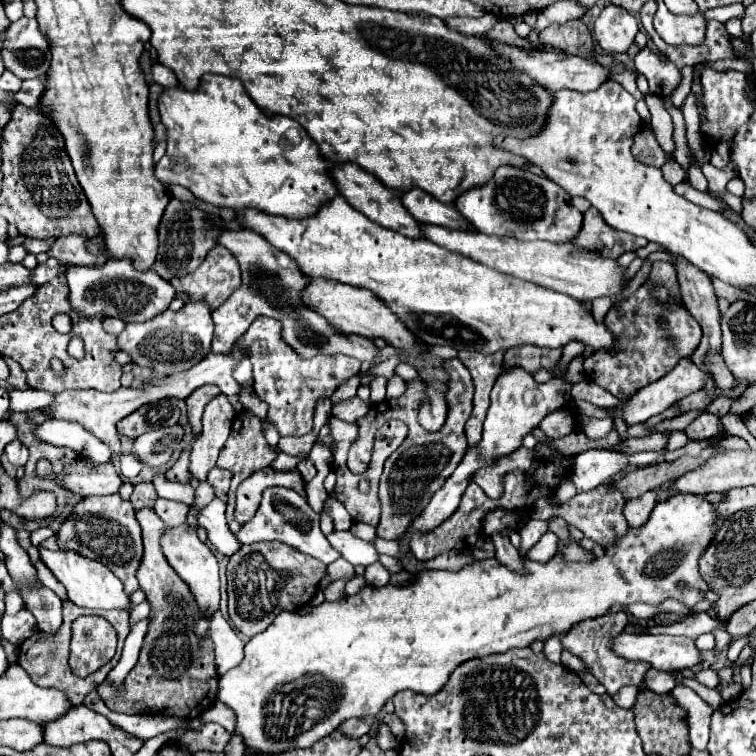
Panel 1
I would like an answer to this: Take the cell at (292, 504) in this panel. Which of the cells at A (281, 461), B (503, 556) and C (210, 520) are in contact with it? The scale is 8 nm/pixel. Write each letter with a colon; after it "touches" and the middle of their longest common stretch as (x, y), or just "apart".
A: apart
B: apart
C: touches (237, 539)

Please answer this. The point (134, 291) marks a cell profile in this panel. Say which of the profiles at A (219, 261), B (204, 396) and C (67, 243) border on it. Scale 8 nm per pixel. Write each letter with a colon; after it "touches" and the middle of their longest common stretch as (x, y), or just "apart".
A: touches (173, 288)
B: apart
C: touches (76, 264)

